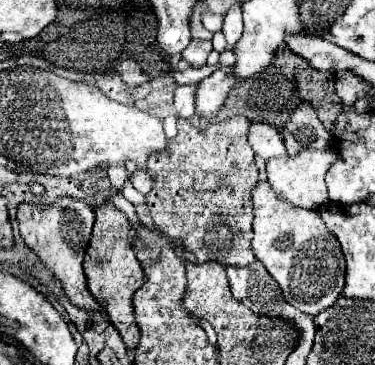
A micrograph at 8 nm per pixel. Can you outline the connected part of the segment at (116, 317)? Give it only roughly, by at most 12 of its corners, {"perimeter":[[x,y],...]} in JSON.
{"perimeter":[[96,209],[84,273],[126,347],[140,341],[144,285],[126,217]]}

